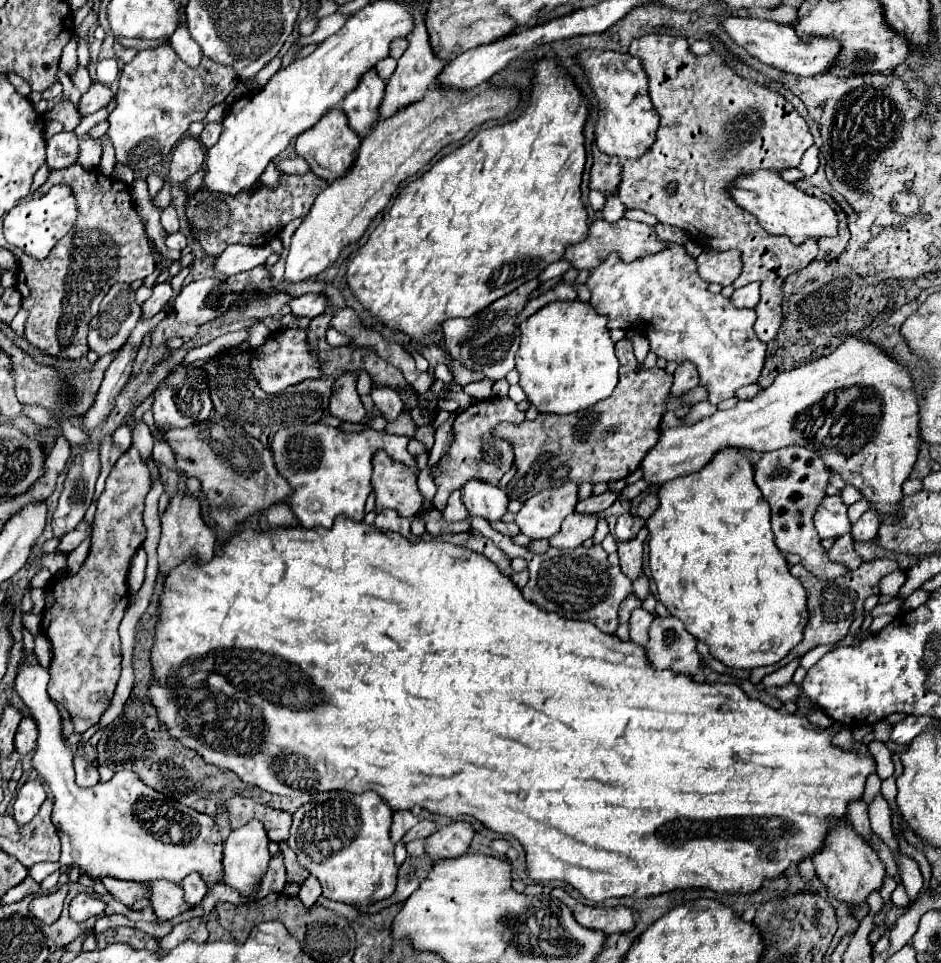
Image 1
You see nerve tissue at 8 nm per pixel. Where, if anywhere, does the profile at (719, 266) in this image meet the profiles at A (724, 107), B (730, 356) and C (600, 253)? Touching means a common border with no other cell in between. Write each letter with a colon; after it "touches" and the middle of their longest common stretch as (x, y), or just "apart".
A: touches (730, 249)
B: touches (698, 273)
C: apart

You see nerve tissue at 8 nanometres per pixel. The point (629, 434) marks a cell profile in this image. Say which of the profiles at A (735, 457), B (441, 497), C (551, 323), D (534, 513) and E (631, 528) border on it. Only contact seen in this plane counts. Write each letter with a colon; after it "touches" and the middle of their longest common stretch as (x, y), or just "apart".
A: apart
B: touches (505, 439)
C: touches (601, 399)
D: touches (551, 487)
E: apart

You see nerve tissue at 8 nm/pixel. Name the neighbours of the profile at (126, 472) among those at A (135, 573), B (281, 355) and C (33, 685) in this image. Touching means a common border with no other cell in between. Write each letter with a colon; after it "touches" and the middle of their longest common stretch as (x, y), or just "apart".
A: touches (128, 570)
B: apart
C: touches (48, 684)

